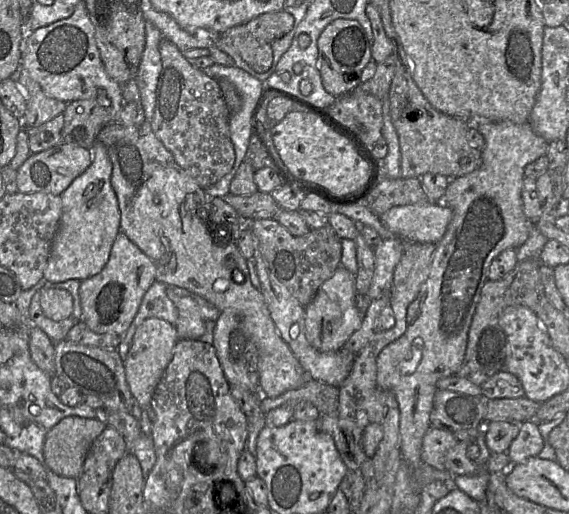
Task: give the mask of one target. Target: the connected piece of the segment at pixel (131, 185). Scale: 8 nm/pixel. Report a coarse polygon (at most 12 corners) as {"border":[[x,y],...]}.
{"border":[[150,121],[99,131],[120,231],[156,280],[240,316],[258,388],[309,377],[205,190]]}

